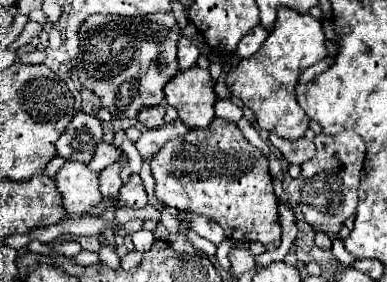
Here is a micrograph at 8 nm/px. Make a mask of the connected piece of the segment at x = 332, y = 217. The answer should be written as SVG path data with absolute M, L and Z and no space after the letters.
M340 132L336 136L318 134L314 138L316 156L302 164L300 178L292 180L286 188L290 200L302 210L304 220L318 232L326 232L332 240L338 238L344 220L356 212L360 172L366 158L366 142L356 132Z

